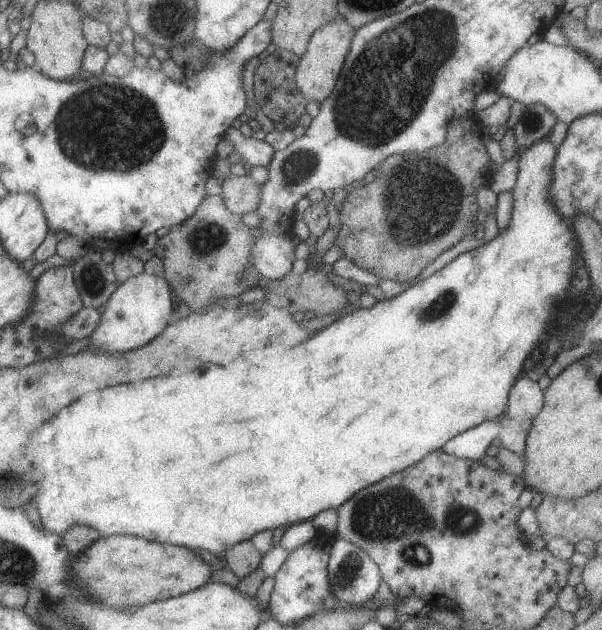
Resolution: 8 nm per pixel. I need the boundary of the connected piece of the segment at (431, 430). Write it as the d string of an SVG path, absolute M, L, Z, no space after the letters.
M548 137L520 151L517 160L515 186L513 186L513 190L511 190L511 195L513 197L511 219L509 220L507 228L505 228L505 230L499 230L495 238L491 238L489 242L485 242L485 244L479 246L479 248L459 254L459 256L451 260L449 264L445 264L443 268L437 270L437 272L433 272L429 278L425 278L425 280L413 284L410 288L403 290L401 294L397 294L394 298L383 299L381 302L376 302L371 308L363 309L358 307L355 312L337 318L335 322L329 324L329 326L323 328L323 330L318 331L314 336L305 340L305 342L301 342L301 344L297 344L297 346L285 350L279 358L271 358L271 360L267 358L265 364L259 364L259 366L257 366L257 358L253 356L253 352L247 352L247 354L241 354L239 358L235 358L233 362L229 362L227 366L213 366L213 364L207 364L203 370L199 370L199 380L197 380L197 370L193 370L193 372L189 372L189 374L185 374L185 376L177 376L177 378L171 378L171 376L169 376L169 378L167 378L167 376L163 376L163 378L149 378L149 380L135 382L135 384L120 383L119 386L107 386L95 391L87 391L80 395L81 398L79 398L77 402L73 402L73 406L67 406L67 408L63 408L63 410L59 412L59 420L57 420L57 416L51 416L47 422L39 423L35 427L37 432L35 432L35 434L31 436L31 440L29 440L27 458L29 458L29 460L33 462L33 466L43 474L43 480L37 482L37 486L39 486L39 492L37 492L37 494L39 494L39 496L31 500L31 502L35 504L35 508L39 514L41 528L51 534L55 534L55 536L65 534L63 530L67 530L69 526L89 526L89 528L97 530L101 538L107 538L107 536L115 534L135 534L135 536L143 538L144 540L159 542L160 544L177 544L177 546L183 546L191 551L200 552L200 550L206 550L218 559L219 565L223 567L226 562L225 550L231 548L233 544L239 544L239 542L250 540L251 536L263 530L273 531L275 528L284 529L297 522L303 522L305 519L312 519L317 516L319 512L323 512L327 509L337 509L341 504L344 504L351 498L355 492L377 483L379 480L395 472L400 472L409 466L413 466L413 464L421 461L427 454L435 450L440 450L447 440L454 438L457 434L474 428L484 421L502 417L507 410L506 407L511 386L513 386L527 369L527 358L532 355L531 352L533 352L533 348L535 348L535 346L541 348L542 343L546 340L545 336L547 336L547 330L549 330L549 326L551 326L551 316L555 314L556 309L559 309L566 303L566 297L564 295L567 294L567 290L569 290L571 274L573 274L573 272L571 272L571 270L573 270L573 262L575 262L575 256L577 256L577 252L579 251L578 241L577 238L575 238L575 234L573 234L569 221L563 220L563 218L555 212L555 206L553 206L553 202L549 200L549 194L547 194L547 188L549 188L549 182L551 182L551 166L553 166L555 154L556 148L549 142Z

